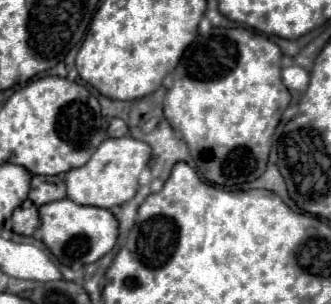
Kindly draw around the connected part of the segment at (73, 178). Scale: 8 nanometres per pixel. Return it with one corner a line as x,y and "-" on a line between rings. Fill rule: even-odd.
122,136
122,138
108,138
104,140
92,158
80,166
74,168
66,174
66,194
72,202
76,204
86,204
86,206
98,206
98,208
112,208
118,204
124,204
134,198
138,190
138,178
140,172
148,166
150,160
150,146
142,140
136,140
132,136

